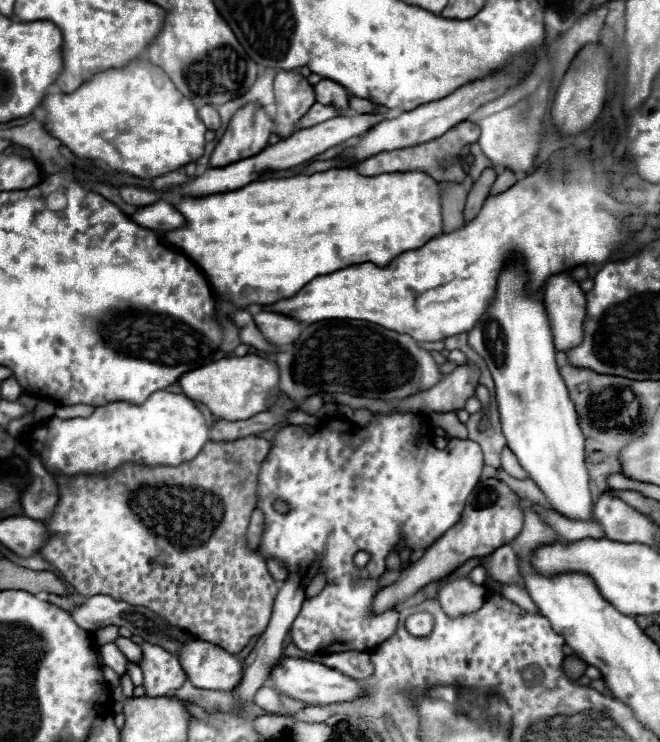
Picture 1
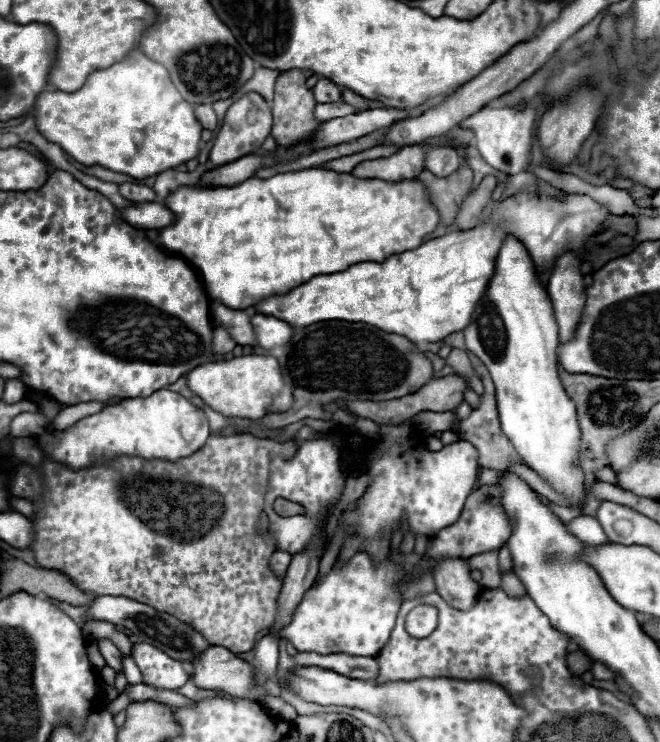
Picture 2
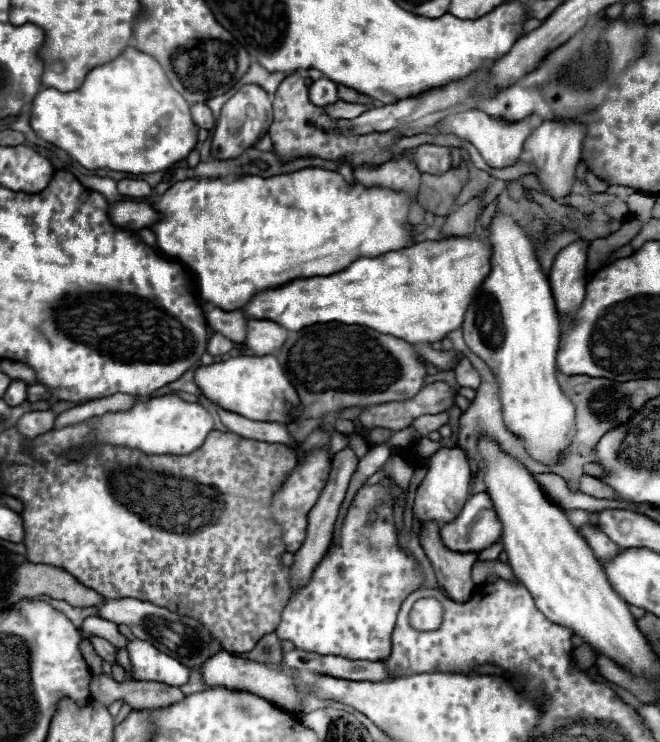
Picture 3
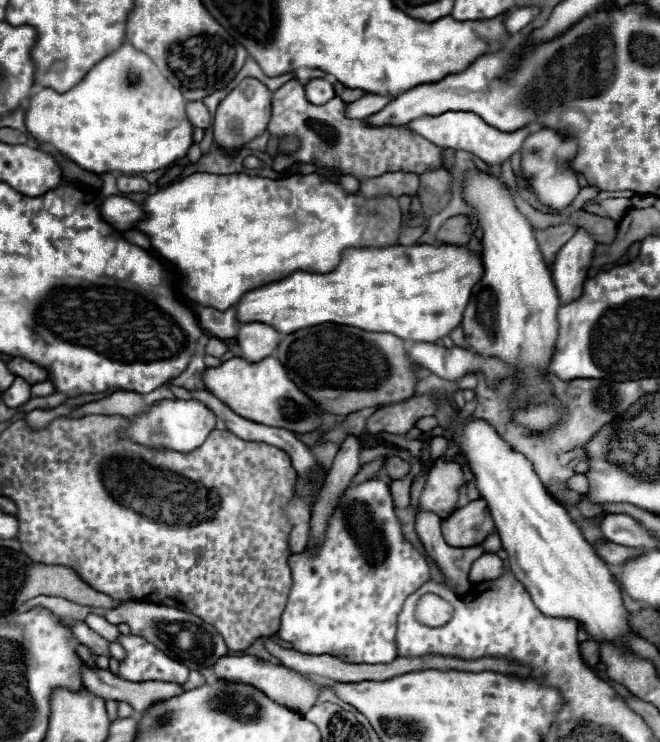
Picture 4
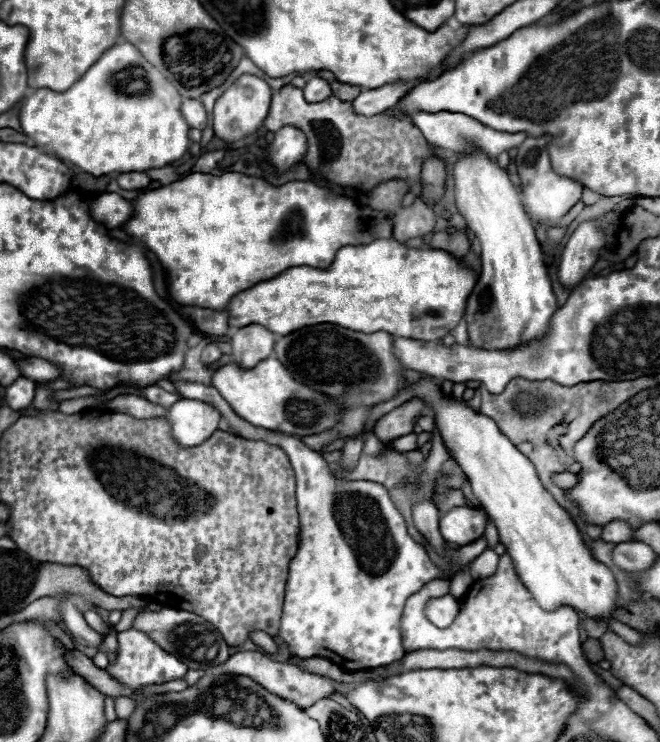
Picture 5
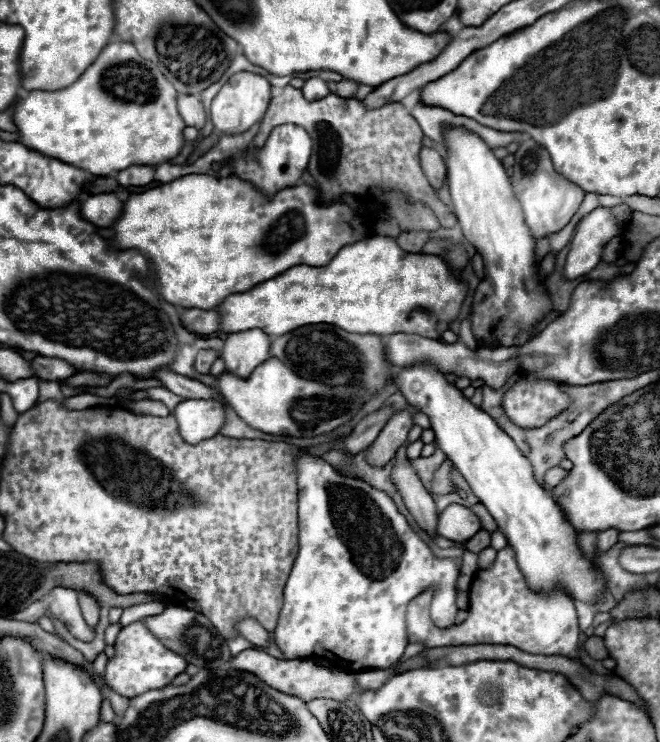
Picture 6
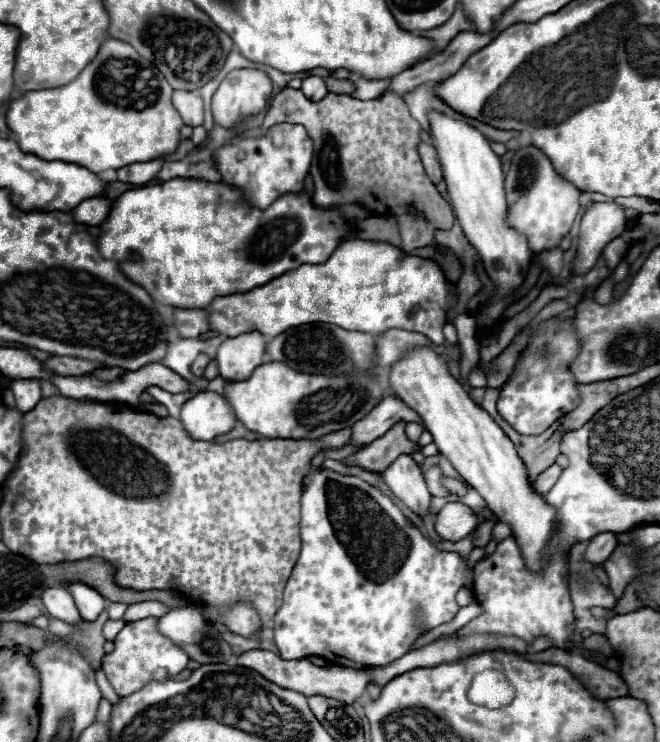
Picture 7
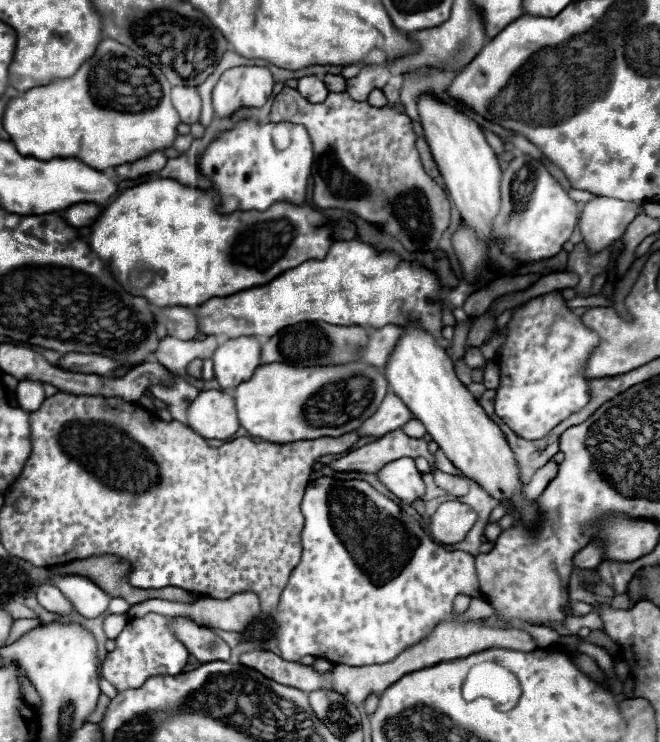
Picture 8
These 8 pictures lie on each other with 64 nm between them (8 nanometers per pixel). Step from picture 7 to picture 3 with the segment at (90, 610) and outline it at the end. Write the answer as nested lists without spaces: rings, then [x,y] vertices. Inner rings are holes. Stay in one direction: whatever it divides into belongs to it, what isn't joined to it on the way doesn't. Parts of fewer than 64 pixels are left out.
[[[90,616],[84,620],[84,624],[80,626],[80,630],[86,634],[94,634],[98,638],[106,638],[110,644],[114,644],[116,648],[124,648],[128,644],[126,636],[122,636],[118,632],[118,626],[114,622],[108,622],[108,620],[102,620],[98,616]]]

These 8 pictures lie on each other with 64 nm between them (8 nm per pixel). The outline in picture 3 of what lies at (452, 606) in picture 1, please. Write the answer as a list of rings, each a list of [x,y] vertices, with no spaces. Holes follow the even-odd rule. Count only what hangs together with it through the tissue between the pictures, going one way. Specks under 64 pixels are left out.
[[[434,522],[420,528],[420,544],[434,566],[438,588],[454,602],[466,604],[476,588],[470,578],[470,570],[478,554],[460,554],[446,550],[440,542],[440,530]]]

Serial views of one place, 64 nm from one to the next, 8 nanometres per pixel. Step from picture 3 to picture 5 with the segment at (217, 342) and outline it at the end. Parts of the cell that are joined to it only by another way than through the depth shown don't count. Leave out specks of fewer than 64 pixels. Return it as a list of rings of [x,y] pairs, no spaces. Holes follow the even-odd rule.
[[[212,342],[212,344],[208,344],[204,350],[202,350],[202,362],[206,364],[206,366],[210,366],[214,360],[218,360],[222,356],[222,350]]]

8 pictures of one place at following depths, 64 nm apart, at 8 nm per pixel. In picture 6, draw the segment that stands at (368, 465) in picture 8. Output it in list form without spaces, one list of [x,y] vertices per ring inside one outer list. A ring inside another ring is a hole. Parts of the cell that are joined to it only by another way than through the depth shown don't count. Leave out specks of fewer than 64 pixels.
[[[404,408],[398,414],[394,414],[394,418],[390,418],[390,422],[386,422],[386,426],[382,428],[382,434],[378,434],[378,438],[374,440],[370,452],[368,452],[368,460],[374,466],[384,466],[398,450],[400,444],[406,442],[406,436],[410,432],[410,428],[414,426],[412,416],[418,412],[418,408]]]

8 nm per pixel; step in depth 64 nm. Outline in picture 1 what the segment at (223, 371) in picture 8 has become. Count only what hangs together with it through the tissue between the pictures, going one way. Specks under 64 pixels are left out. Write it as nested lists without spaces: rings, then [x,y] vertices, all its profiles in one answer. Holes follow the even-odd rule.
[[[260,312],[254,316],[254,322],[260,328],[260,332],[266,336],[266,340],[270,340],[276,346],[294,342],[294,338],[298,338],[298,334],[302,332],[302,322],[284,314]]]

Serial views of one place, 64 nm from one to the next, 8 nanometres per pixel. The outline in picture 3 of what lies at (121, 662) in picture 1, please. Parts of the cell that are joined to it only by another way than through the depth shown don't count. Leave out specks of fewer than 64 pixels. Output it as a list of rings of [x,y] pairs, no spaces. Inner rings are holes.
[[[88,636],[88,640],[92,642],[92,646],[100,658],[104,658],[110,664],[116,664],[116,648],[108,640],[102,640],[98,636]]]

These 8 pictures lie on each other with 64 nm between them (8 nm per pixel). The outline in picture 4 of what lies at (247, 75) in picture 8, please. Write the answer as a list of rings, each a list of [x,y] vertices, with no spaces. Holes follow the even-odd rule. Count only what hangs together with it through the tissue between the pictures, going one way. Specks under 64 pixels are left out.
[[[246,78],[242,80],[218,106],[216,116],[214,116],[214,144],[222,148],[224,154],[228,154],[230,150],[240,150],[244,144],[252,142],[254,138],[258,138],[268,122],[270,122],[270,114],[272,114],[272,92],[258,80],[254,78]]]

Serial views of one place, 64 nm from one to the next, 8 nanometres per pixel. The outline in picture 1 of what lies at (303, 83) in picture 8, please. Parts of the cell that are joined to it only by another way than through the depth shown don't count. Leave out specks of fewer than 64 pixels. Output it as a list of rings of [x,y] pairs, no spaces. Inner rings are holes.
[[[322,80],[314,86],[314,92],[316,92],[316,102],[318,104],[338,106],[340,116],[350,114],[350,104],[348,104],[350,92],[342,84],[338,84],[334,80]]]

